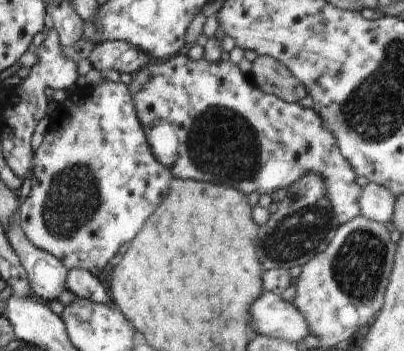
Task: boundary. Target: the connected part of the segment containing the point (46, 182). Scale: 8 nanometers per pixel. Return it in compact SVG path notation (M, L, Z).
M102 80L92 87L76 87L48 116L51 121L41 145L35 150L31 189L19 204L20 227L28 241L50 253L66 269L102 270L121 245L134 239L145 221L170 192L170 168L162 165L150 149L139 122L128 85Z

